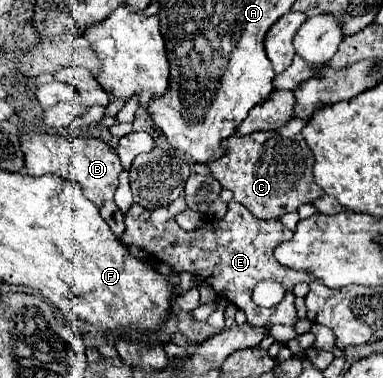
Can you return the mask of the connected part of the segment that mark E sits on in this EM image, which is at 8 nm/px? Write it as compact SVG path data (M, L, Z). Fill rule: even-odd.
M176 199L170 207L162 209L142 209L138 205L132 205L126 213L126 231L122 235L122 241L126 245L136 245L142 251L150 253L162 263L170 263L176 271L188 271L206 281L220 297L228 299L230 303L238 305L252 325L294 325L298 321L296 317L296 305L294 305L294 285L298 283L312 283L314 275L308 271L292 271L288 267L280 267L276 263L272 251L280 245L280 241L292 239L292 231L280 223L280 219L258 219L254 217L242 203L230 201L228 213L224 219L210 219L202 229L196 231L184 231L174 221L174 217L186 209L184 199ZM262 279L274 279L284 285L286 297L282 303L278 303L274 309L262 309L254 305L252 301L252 289Z

